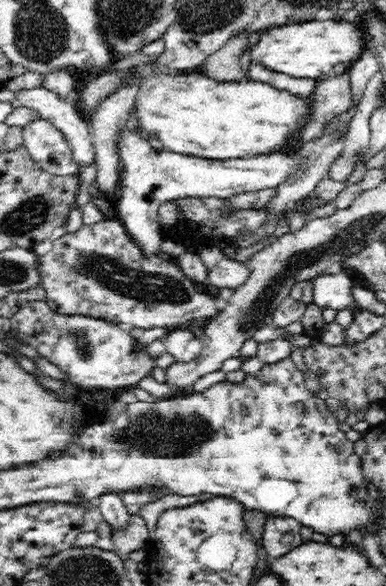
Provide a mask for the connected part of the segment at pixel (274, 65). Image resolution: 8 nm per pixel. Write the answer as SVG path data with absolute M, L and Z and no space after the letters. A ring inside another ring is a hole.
M334 19L313 20L299 24L288 24L268 30L260 36L256 44L250 46L251 62L266 70L289 74L294 78L317 79L321 74L330 75L332 68L340 62L351 63L366 45L366 40L356 24Z

